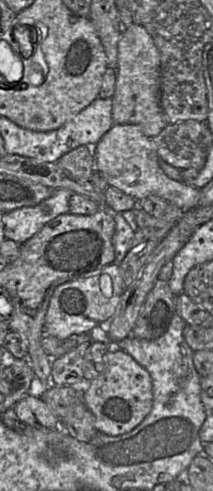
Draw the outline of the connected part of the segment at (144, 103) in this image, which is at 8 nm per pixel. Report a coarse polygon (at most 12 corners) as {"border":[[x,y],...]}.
{"border":[[143,25],[118,41],[114,124],[153,138],[160,105],[160,52]]}

